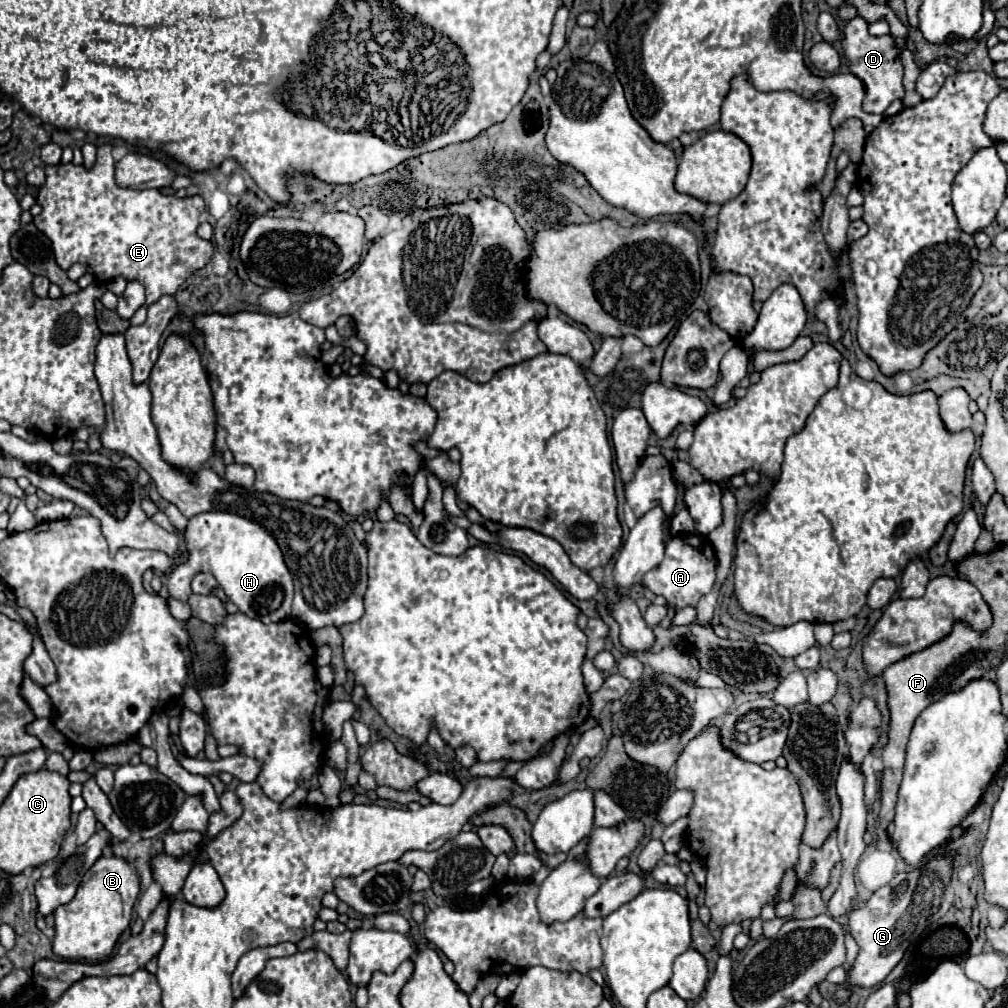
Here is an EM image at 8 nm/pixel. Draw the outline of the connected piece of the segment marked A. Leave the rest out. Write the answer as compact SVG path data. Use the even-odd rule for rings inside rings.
M701 535L673 537L667 543L665 559L643 577L643 585L649 587L655 595L663 595L669 605L677 607L677 611L687 605L697 605L699 599L711 591L713 583L715 583L715 551L709 539Z

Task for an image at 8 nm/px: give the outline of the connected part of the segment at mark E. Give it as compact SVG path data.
M109 145L97 147L97 163L91 171L85 171L85 167L77 167L73 163L47 165L47 181L37 195L37 203L43 207L43 213L37 215L33 223L51 239L57 265L61 269L69 269L73 263L83 263L93 269L101 283L107 283L115 277L123 277L125 281L139 281L147 291L147 305L153 305L163 295L175 295L175 291L191 273L203 269L209 263L213 245L211 241L203 241L197 235L199 215L205 211L205 203L199 195L177 199L175 195L161 195L159 189L135 191L119 187L115 183L113 169L115 161L111 157Z

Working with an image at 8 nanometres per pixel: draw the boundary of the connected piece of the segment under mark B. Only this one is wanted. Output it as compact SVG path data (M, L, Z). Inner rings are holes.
M101 857L83 877L73 901L55 909L53 953L69 961L109 959L119 935L131 923L131 911L139 895L139 877L131 865L117 857Z

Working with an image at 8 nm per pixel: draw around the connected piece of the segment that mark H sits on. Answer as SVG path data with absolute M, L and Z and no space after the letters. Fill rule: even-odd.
M225 511L199 513L195 517L191 517L189 523L187 523L185 545L189 549L187 563L179 565L167 579L167 589L169 589L171 597L175 597L179 601L187 601L191 579L197 573L207 571L207 573L211 573L217 579L217 583L225 591L225 595L247 617L259 619L263 623L277 623L277 621L285 621L285 619L291 617L291 601L293 601L293 579L291 579L291 573L289 573L289 569L287 569L287 565L283 561L283 553L281 553L279 545L275 543L275 539L259 523L249 521L245 517L239 517L235 513L225 513Z

